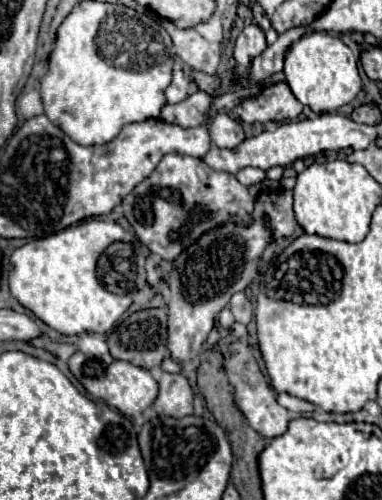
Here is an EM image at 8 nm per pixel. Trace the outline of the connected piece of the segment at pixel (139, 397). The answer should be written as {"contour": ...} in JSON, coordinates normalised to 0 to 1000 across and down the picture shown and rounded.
{"contour":[[[204,702],[183,714],[178,734],[183,734],[188,750],[220,770],[220,778],[236,790],[246,790],[251,798],[267,798],[288,814],[304,814],[314,826],[325,826],[335,834],[372,830],[372,822],[387,818],[403,806],[403,798],[414,794],[414,766],[403,762],[393,742],[351,734],[335,722],[309,722],[309,718],[288,718],[288,714],[267,714],[267,722],[257,722],[257,718],[236,718]]]}

